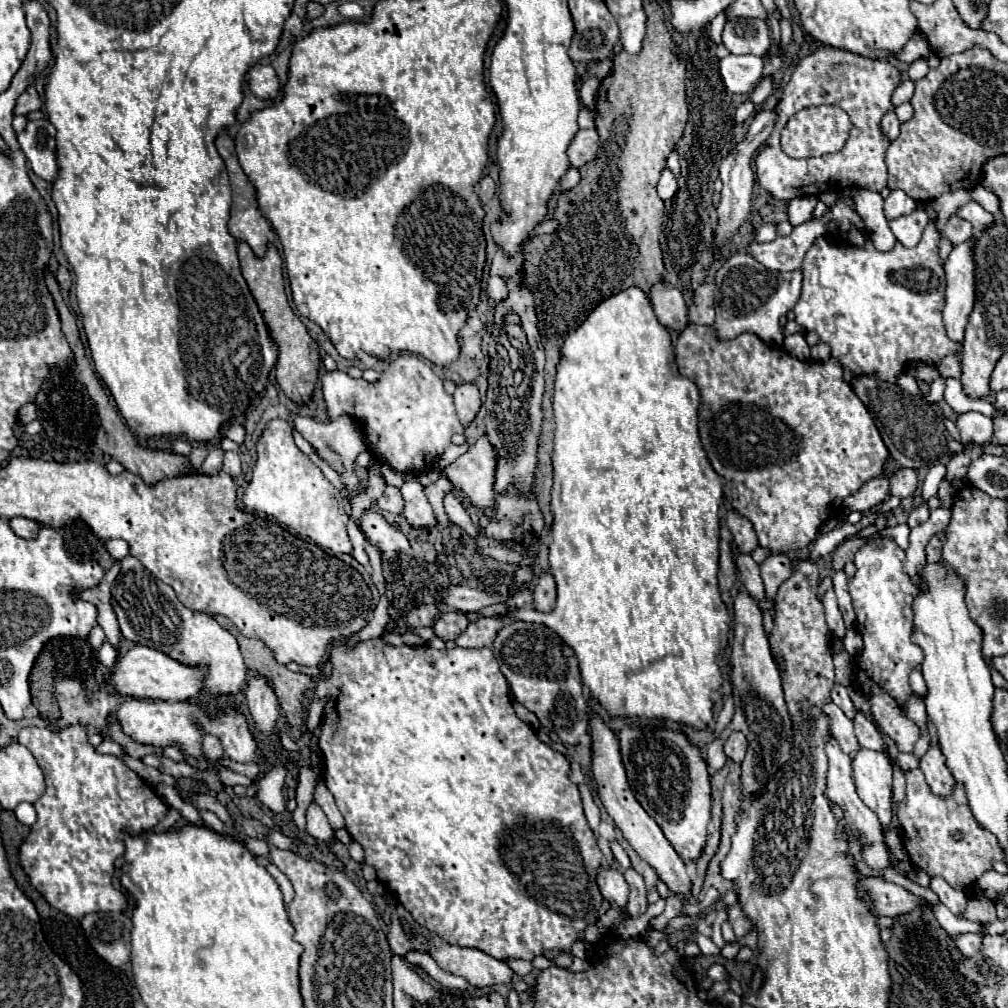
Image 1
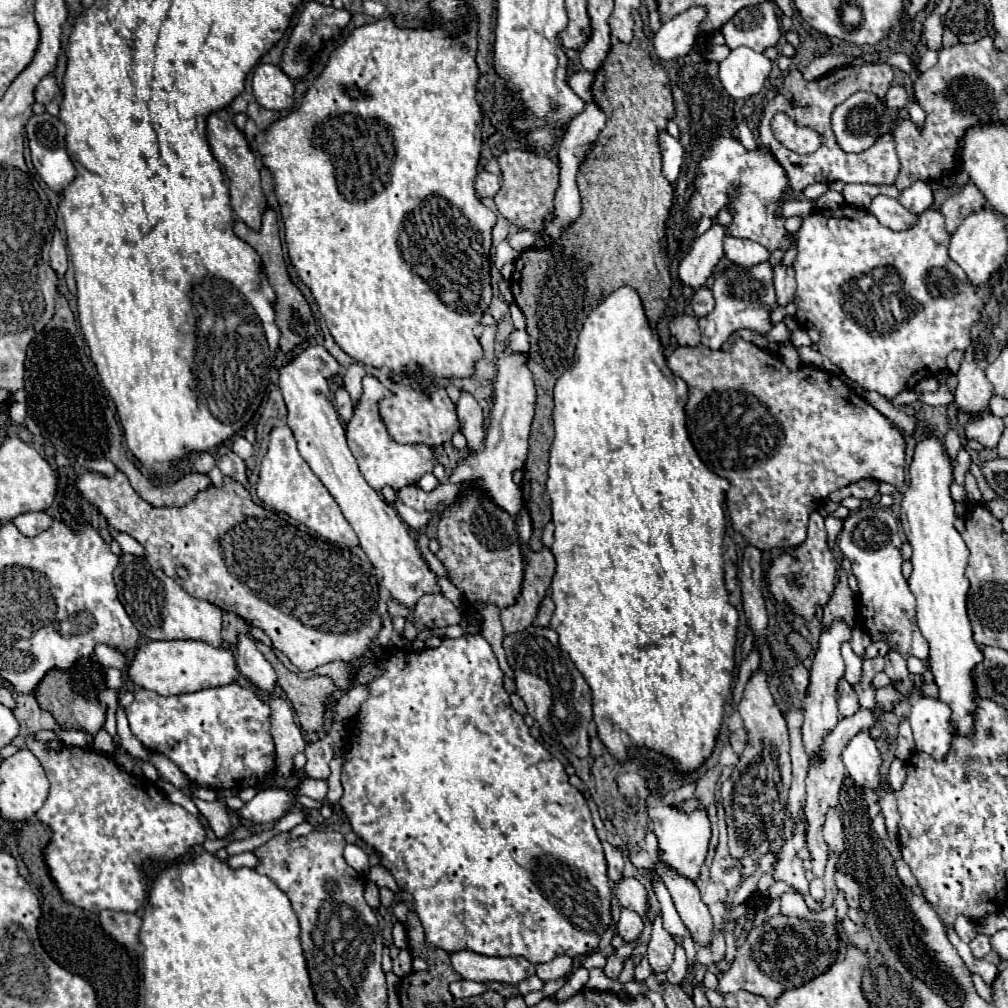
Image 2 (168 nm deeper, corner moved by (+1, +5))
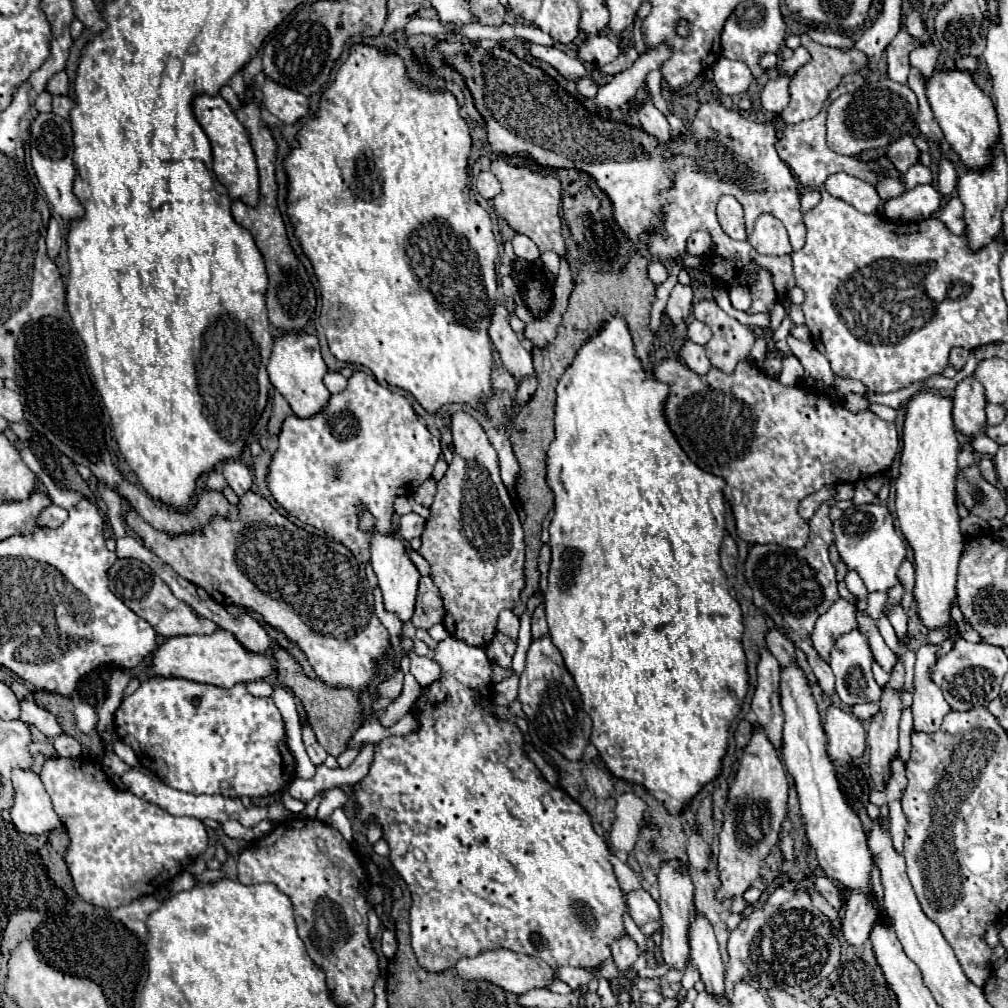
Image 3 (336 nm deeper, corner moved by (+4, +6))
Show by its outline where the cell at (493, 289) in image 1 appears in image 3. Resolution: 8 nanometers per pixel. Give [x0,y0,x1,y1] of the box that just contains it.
[511,234,541,262]

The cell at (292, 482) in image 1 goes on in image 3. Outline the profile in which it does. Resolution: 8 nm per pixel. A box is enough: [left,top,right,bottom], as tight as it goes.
[267,372,441,552]

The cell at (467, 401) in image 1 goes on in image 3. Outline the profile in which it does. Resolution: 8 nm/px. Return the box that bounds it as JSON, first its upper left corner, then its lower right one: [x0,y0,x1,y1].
[417,412,525,646]

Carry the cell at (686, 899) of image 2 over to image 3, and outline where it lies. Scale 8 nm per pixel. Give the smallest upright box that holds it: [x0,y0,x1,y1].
[689,914,725,998]

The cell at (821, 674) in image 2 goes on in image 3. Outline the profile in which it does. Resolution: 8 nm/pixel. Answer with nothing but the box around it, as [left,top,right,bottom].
[811,598,857,658]

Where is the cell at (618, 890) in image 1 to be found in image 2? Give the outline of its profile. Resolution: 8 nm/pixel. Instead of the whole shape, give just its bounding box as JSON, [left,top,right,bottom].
[614,877,648,915]

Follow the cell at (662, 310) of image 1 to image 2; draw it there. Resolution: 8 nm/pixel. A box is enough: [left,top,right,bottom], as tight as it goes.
[668,313,700,345]

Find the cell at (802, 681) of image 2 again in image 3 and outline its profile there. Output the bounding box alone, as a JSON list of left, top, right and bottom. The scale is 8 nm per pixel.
[765,628,795,666]

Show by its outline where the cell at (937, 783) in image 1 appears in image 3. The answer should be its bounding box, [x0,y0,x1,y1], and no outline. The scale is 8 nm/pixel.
[913,644,949,732]

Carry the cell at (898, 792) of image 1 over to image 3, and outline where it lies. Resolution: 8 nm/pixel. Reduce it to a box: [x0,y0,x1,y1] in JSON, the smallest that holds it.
[829,628,881,706]

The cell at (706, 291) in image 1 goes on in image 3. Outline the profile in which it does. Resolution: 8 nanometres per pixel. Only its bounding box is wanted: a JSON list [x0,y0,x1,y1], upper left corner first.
[693,300,755,374]

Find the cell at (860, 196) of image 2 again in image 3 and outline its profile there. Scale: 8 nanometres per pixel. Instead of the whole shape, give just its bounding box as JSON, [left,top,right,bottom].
[905,162,933,190]

